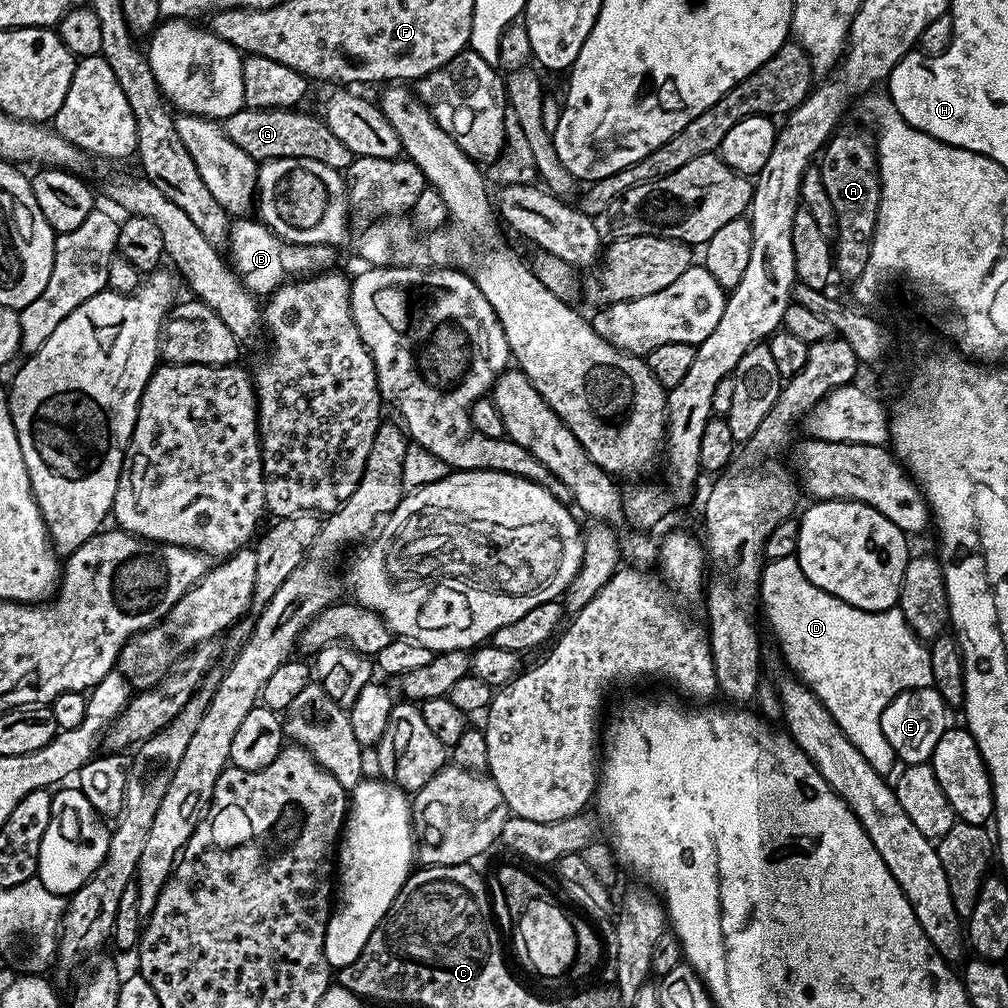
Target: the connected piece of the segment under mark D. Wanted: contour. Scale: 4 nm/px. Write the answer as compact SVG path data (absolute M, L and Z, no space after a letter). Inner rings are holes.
M795 556L765 563L764 573L760 576L760 602L763 619L764 616L768 619L780 643L780 652L785 662L797 672L793 673L800 683L822 702L846 738L854 742L858 754L862 754L862 758L866 758L866 762L870 762L880 776L891 777L898 761L890 742L886 742L886 734L882 734L882 710L886 710L888 703L900 692L932 687L928 648L912 633L899 607L888 608L885 612L867 612L850 606L834 598L834 594L826 594L826 590L814 586L814 582L802 574L802 566Z

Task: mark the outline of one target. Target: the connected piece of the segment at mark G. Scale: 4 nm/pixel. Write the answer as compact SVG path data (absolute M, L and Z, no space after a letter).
M247 106L230 114L224 121L224 133L250 158L258 162L274 158L314 158L314 162L326 162L326 166L345 170L351 166L353 155L341 139L324 124L319 115L307 116L296 108L249 108Z

